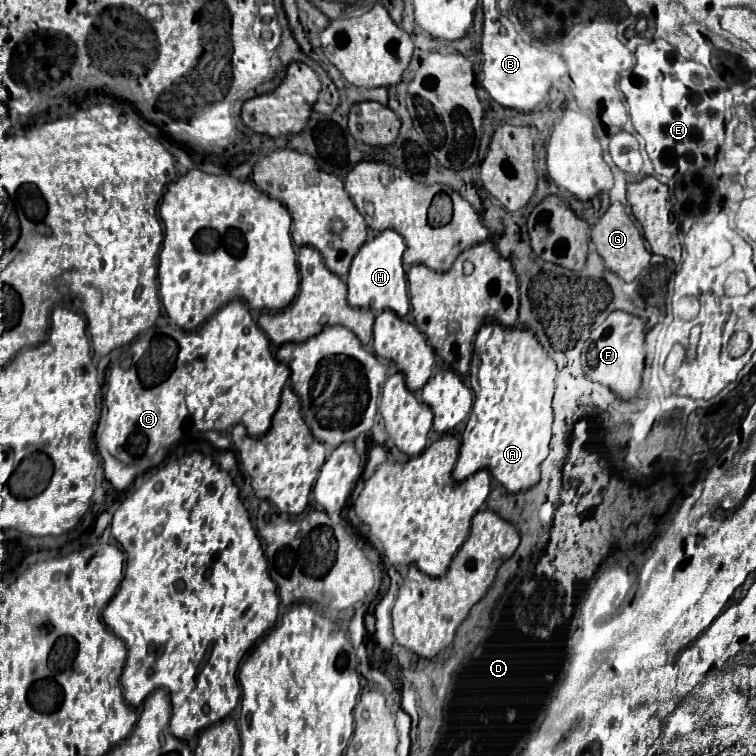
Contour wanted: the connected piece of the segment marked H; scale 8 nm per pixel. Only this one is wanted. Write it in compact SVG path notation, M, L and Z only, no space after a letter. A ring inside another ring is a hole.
M382 230L372 234L352 258L352 264L346 276L348 304L356 308L370 308L372 312L392 310L400 316L406 316L410 302L408 302L406 270L402 264L402 254L404 254L404 242L394 230Z

